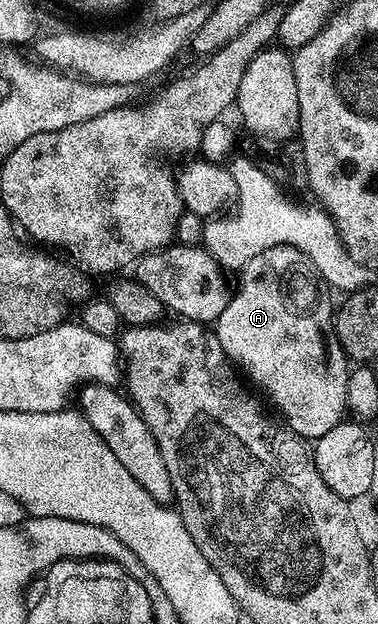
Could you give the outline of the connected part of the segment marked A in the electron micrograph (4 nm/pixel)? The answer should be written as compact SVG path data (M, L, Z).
M293 246L266 248L250 256L250 260L240 267L238 277L240 279L234 282L234 293L229 297L226 308L222 308L222 316L218 316L214 323L218 344L222 344L229 362L252 377L253 387L261 386L272 397L273 404L284 413L283 421L289 430L305 440L326 436L330 428L345 421L348 410L346 384L350 369L350 359L336 338L334 302L332 304L328 295L328 283L316 271L312 261Z

